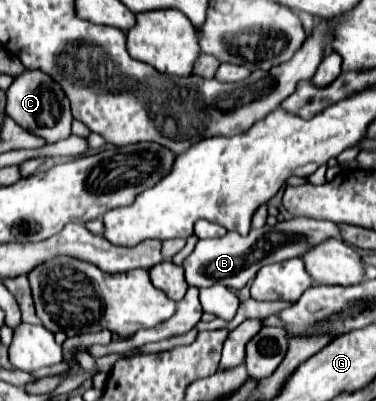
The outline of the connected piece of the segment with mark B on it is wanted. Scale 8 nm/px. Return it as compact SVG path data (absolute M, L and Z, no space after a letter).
M293 218L285 222L285 230L281 232L281 222L275 226L263 226L263 228L251 228L247 236L239 236L237 232L229 232L223 238L211 238L211 240L199 240L195 250L183 260L185 278L189 286L195 288L209 288L213 284L223 284L227 288L243 288L249 280L255 278L255 274L267 266L281 260L297 258L305 254L309 248L321 244L327 238L339 238L337 224L329 220L313 220L313 218Z

